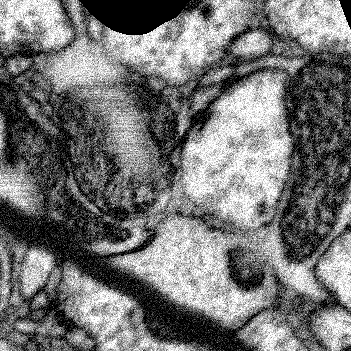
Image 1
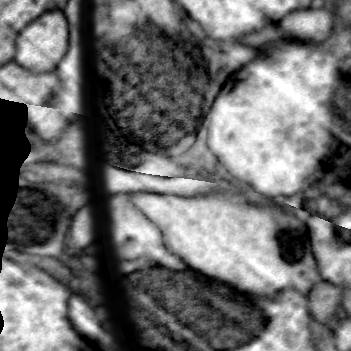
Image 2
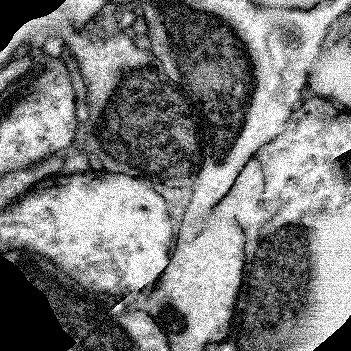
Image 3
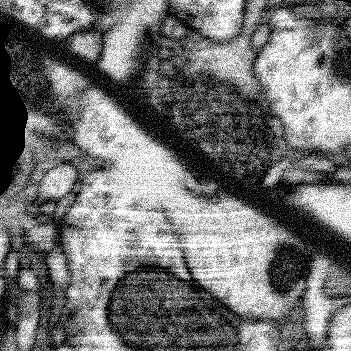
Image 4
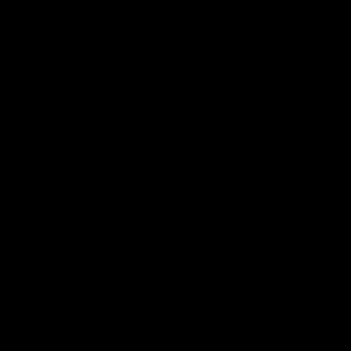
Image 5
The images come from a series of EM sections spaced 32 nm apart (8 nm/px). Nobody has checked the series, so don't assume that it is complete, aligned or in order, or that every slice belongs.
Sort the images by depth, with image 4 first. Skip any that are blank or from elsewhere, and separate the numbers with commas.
4, 1, 2, 3

